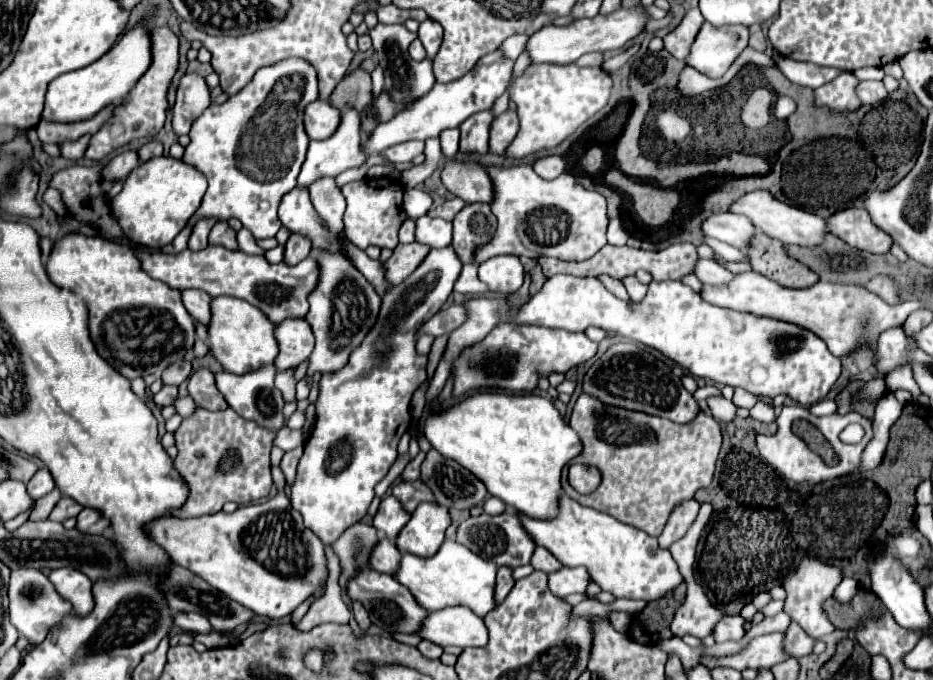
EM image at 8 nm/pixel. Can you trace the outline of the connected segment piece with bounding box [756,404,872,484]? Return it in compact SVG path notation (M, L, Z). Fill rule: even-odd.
M802 404L784 406L782 414L778 416L778 434L774 434L774 436L758 436L758 438L756 438L760 456L762 456L770 466L774 466L774 468L776 468L782 476L786 476L788 480L794 480L794 482L808 482L808 484L818 484L818 482L822 482L822 480L832 480L832 478L838 478L838 476L844 476L844 474L852 472L852 470L860 464L860 454L862 454L864 446L866 446L870 440L872 440L872 422L870 422L868 418L860 416L858 412L850 412L850 414L844 414L844 416L832 414L832 416L822 416L822 418L818 418L818 416L812 416L812 414L808 412L808 408L804 408ZM796 418L804 418L804 420L816 424L816 426L822 430L822 434L828 438L828 442L832 444L832 448L834 448L836 454L840 456L840 462L838 462L836 466L826 466L826 464L822 462L822 458L806 446L804 440L800 440L798 436L794 436L794 432L792 432L790 426L792 426L792 422L794 422ZM850 422L862 424L862 428L864 428L864 432L866 432L864 438L862 438L862 442L858 442L858 444L844 444L844 442L838 438L838 434L840 434Z

